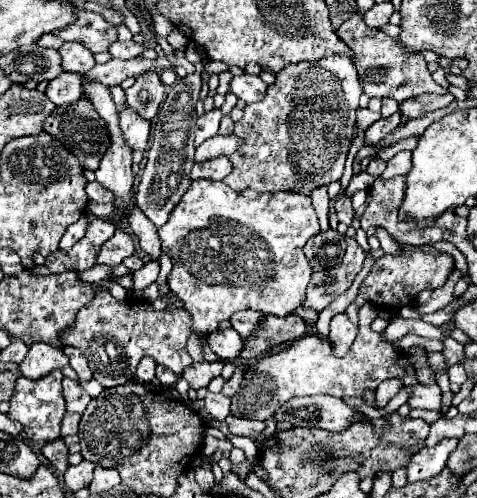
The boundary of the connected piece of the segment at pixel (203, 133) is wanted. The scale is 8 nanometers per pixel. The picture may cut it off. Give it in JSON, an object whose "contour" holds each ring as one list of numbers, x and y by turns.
{"contour":[[214,108,212,112,206,112,206,114,202,114,202,116,198,118,198,122,196,122,196,140,194,140,194,146,200,146,206,138,218,134,220,118,222,118,222,110,218,110,218,108]]}

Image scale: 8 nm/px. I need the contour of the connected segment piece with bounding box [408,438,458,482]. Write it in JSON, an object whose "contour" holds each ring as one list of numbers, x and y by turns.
{"contour":[[448,438,432,448,422,448,418,454,412,456,408,464,408,482,418,482,438,476,444,470,446,460,456,446,458,446,458,438]]}

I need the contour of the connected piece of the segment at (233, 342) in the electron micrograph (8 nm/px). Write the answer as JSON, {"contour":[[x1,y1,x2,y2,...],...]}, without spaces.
{"contour":[[228,328,228,330,216,330,216,332,208,334,208,346,218,358,234,360,240,354,244,344,242,344,240,334,234,332,232,328]]}

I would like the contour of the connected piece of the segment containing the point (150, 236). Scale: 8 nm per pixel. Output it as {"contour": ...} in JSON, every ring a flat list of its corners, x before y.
{"contour":[[132,206,128,208,128,212,124,212,132,232,138,236,138,244,140,248,152,256,152,260,158,260,160,256,160,240,158,240,158,232,156,232,156,226,140,212,140,208]]}

